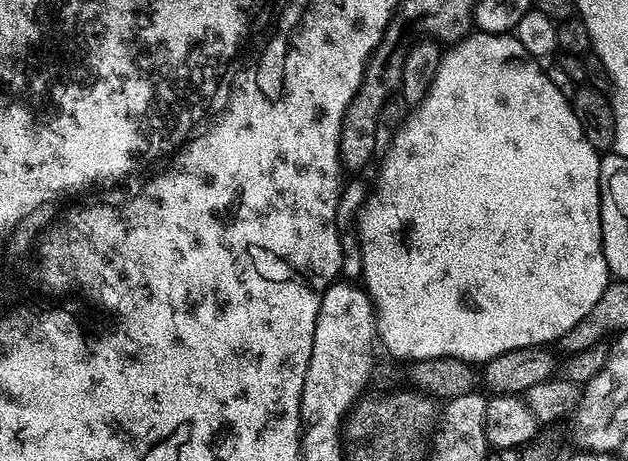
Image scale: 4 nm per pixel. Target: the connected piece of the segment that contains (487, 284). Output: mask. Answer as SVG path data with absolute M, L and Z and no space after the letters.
M475 31L459 40L457 44L447 47L442 53L442 61L436 70L436 78L432 78L432 86L428 90L428 94L424 94L424 98L419 104L413 105L412 111L407 115L401 128L398 129L398 133L390 139L390 146L385 149L383 156L386 157L382 160L382 173L378 176L378 189L374 188L366 197L366 203L356 219L356 233L363 252L363 268L360 280L366 292L369 293L370 299L374 301L378 321L377 339L380 341L381 347L383 344L396 359L421 362L435 360L441 356L451 356L452 358L468 360L475 366L482 366L485 365L486 361L496 358L508 350L553 345L553 340L554 343L561 341L562 336L568 334L585 316L589 315L606 288L612 283L608 264L604 258L604 250L601 246L600 153L592 146L592 142L588 142L588 138L574 113L573 103L564 94L560 94L559 90L556 90L556 86L552 86L546 68L537 59L530 56L528 50L520 44L514 34Z

